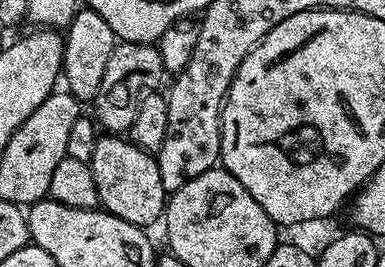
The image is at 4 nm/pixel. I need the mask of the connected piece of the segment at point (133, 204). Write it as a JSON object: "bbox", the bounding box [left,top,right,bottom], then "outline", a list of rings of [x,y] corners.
{"bbox":[89,133,168,228],"outline":[[[107,133],[99,137],[89,163],[92,176],[96,176],[96,192],[101,209],[120,216],[120,220],[128,220],[128,224],[143,228],[150,228],[157,218],[159,221],[163,217],[168,191],[164,188],[164,180],[160,180],[155,155],[142,150],[129,137]]]}

